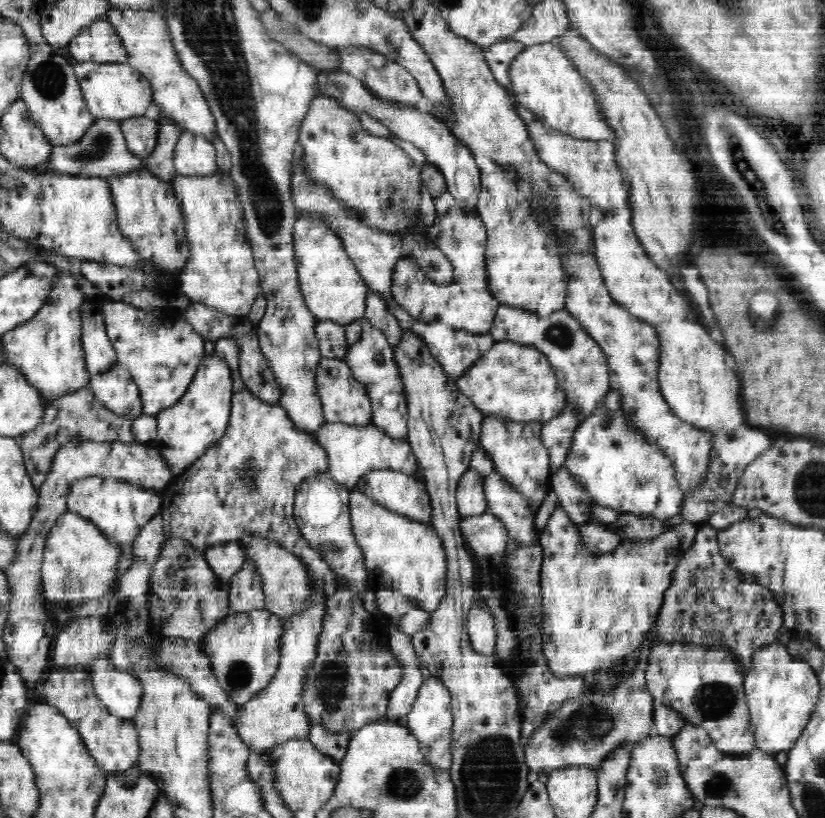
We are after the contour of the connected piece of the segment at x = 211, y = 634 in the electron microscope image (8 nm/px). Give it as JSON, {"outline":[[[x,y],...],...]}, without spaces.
{"outline":[[[264,608],[241,613],[230,611],[219,623],[212,626],[212,630],[202,636],[202,651],[209,656],[218,684],[239,707],[252,700],[276,674],[280,662],[282,634],[280,617]]]}

